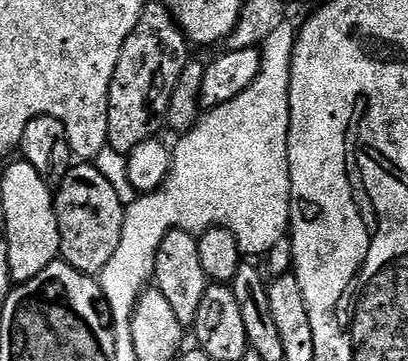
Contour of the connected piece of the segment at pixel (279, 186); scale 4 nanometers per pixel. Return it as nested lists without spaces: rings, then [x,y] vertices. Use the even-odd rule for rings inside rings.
[[[279,25],[262,42],[261,72],[257,80],[241,92],[229,104],[206,111],[199,123],[178,139],[171,156],[171,170],[158,190],[139,196],[132,206],[123,212],[121,244],[113,252],[113,260],[97,275],[99,287],[103,290],[103,301],[110,317],[119,314],[119,322],[131,321],[135,303],[140,294],[148,289],[155,273],[155,253],[159,242],[171,230],[202,232],[212,228],[228,230],[237,240],[240,255],[259,254],[265,256],[277,244],[277,240],[288,237],[291,225],[291,181],[289,180],[289,88],[291,87],[291,57],[295,47],[296,27]]]

